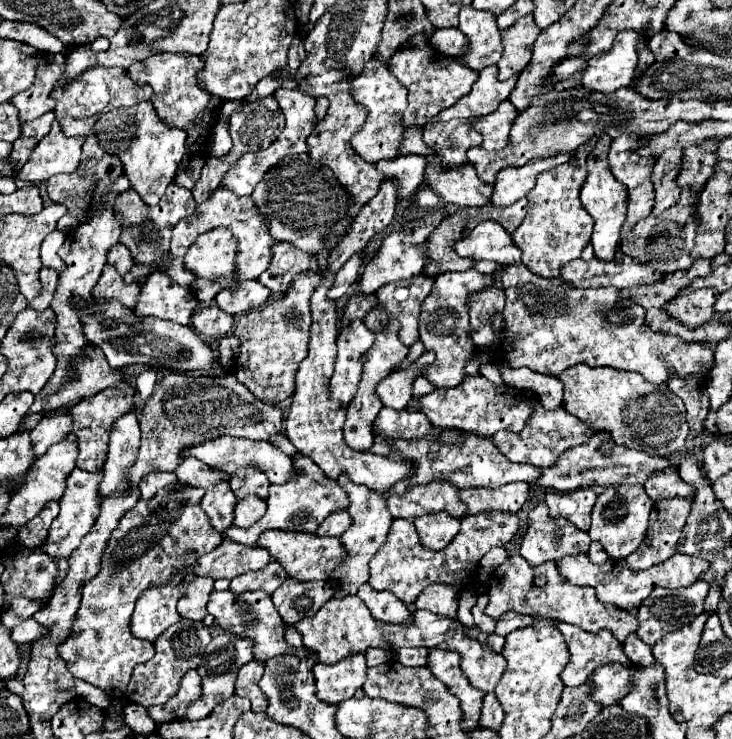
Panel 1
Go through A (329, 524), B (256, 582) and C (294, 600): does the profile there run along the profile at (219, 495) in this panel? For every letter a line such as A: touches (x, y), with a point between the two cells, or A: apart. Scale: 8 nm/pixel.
A: apart
B: apart
C: apart

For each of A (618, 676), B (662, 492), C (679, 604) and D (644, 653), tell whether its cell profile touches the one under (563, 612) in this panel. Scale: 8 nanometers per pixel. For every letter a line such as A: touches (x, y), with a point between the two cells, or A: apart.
A: apart
B: apart
C: touches (637, 621)
D: touches (627, 636)

